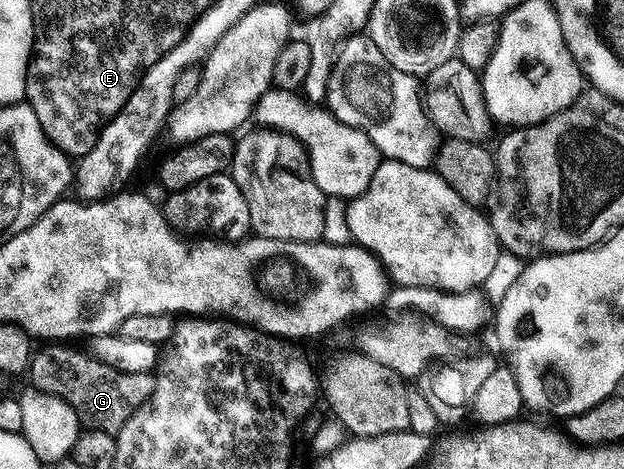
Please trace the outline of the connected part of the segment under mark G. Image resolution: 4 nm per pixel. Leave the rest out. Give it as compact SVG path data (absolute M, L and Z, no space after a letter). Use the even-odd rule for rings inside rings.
M50 342L42 346L39 352L37 349L30 357L29 383L41 392L68 402L83 429L95 428L101 432L116 434L135 410L150 397L154 385L153 375L150 372L121 372L112 366L104 366L104 362L100 362L87 351L77 352L70 347L74 346Z

